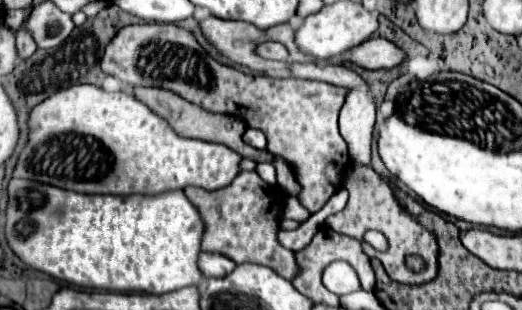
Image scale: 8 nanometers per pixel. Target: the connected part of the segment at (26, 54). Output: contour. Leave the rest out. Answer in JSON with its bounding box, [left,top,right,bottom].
[16,32,36,60]

